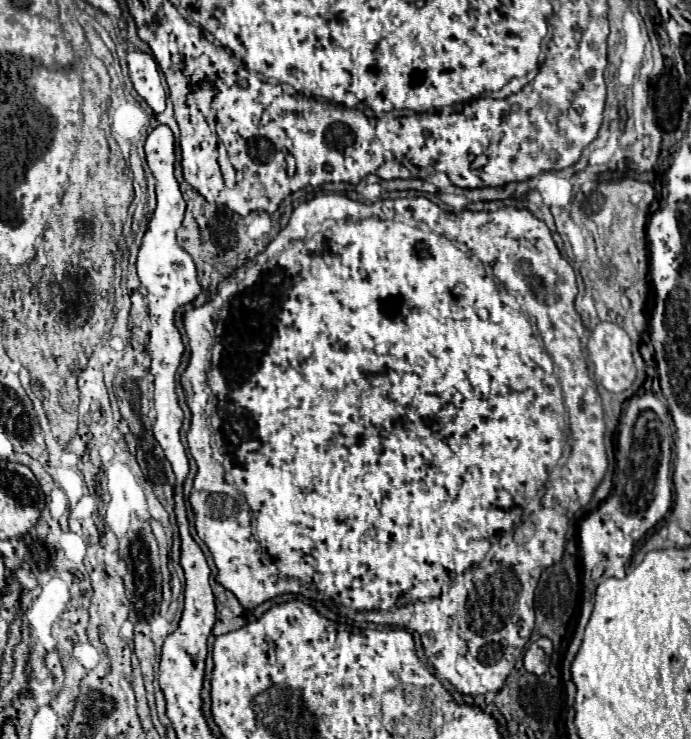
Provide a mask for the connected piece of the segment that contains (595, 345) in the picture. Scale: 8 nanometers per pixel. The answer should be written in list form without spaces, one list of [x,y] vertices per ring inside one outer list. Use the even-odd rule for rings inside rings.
[[[600,322],[588,340],[588,352],[594,362],[594,376],[610,392],[624,392],[636,378],[628,334],[612,324]]]

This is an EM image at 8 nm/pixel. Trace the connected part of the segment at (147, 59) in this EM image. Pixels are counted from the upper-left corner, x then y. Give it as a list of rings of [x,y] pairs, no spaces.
[[[128,52],[128,68],[134,90],[148,102],[155,113],[162,113],[166,108],[167,94],[162,88],[158,64],[150,54]]]

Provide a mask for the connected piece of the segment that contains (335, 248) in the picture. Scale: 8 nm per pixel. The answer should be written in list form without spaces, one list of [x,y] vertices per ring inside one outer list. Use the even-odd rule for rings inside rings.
[[[318,194],[298,204],[288,226],[280,230],[262,254],[256,256],[260,276],[240,276],[240,268],[232,274],[226,282],[228,286],[220,294],[224,302],[218,312],[218,322],[215,320],[216,308],[211,302],[186,312],[184,328],[190,338],[192,360],[188,370],[182,374],[182,386],[192,410],[188,448],[198,464],[190,504],[196,514],[198,536],[206,542],[214,556],[218,568],[216,580],[230,590],[244,608],[254,610],[278,594],[289,593],[307,593],[314,601],[321,601],[320,594],[324,594],[336,604],[340,594],[340,604],[362,610],[366,621],[371,618],[371,622],[378,625],[390,624],[418,632],[424,640],[428,662],[440,676],[448,678],[456,690],[462,694],[486,694],[498,692],[504,686],[516,658],[528,644],[534,628],[534,590],[538,586],[538,578],[548,566],[562,558],[570,516],[590,502],[596,486],[604,478],[608,468],[604,450],[606,426],[600,396],[596,392],[596,384],[588,376],[580,346],[584,326],[574,310],[576,274],[556,248],[548,226],[534,218],[528,210],[516,208],[500,208],[492,214],[464,210],[460,214],[452,214],[452,218],[448,214],[450,212],[423,195],[362,204],[350,200],[345,194]],[[215,330],[216,346],[210,350],[212,370],[208,372],[208,348],[212,337],[215,337]],[[216,450],[222,454],[222,464],[226,472],[232,474],[234,486],[246,496],[250,506],[244,504],[244,496],[226,482],[226,472],[220,468]],[[526,520],[536,524],[532,542],[516,544],[512,538],[514,528]],[[490,548],[496,552],[488,564],[482,564]]]

